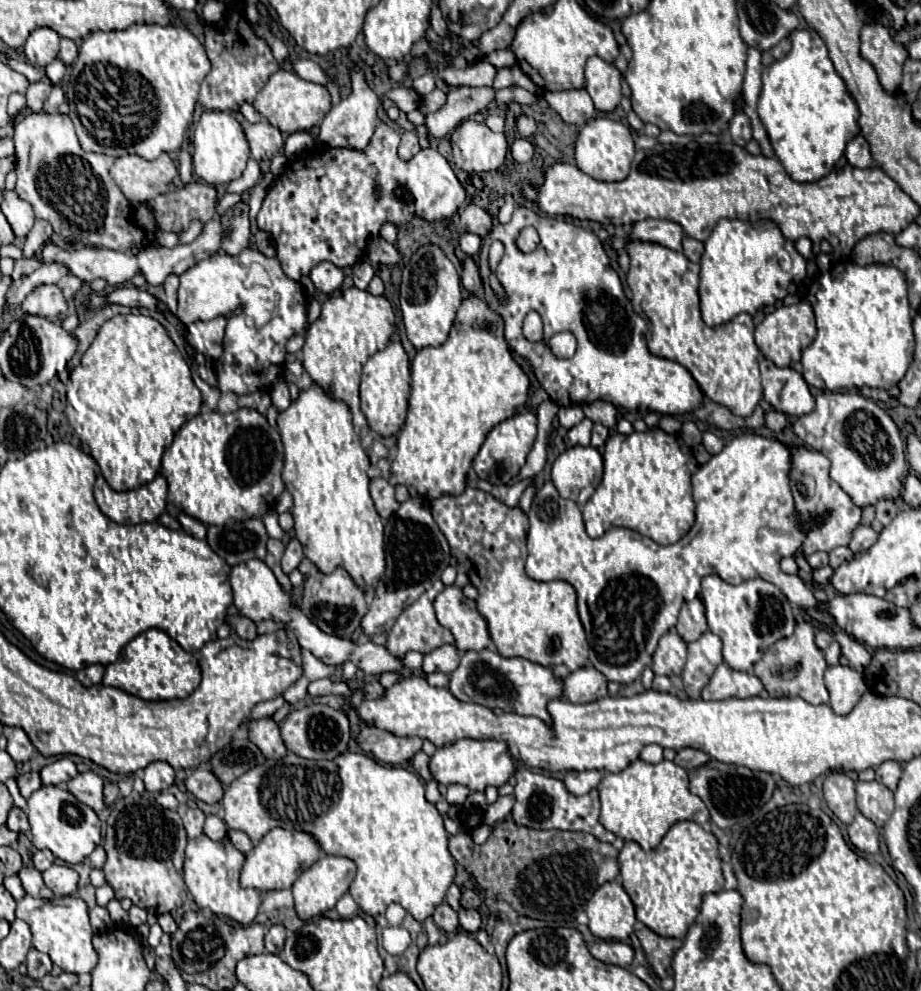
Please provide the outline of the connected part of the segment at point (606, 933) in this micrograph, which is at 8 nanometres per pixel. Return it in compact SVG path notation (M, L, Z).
M608 881L596 889L586 905L586 915L592 935L600 939L628 941L636 923L634 905L616 881Z

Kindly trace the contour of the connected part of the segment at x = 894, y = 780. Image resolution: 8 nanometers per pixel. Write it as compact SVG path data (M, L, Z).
M884 761L878 769L876 769L876 777L878 781L882 781L890 791L894 791L894 787L898 785L898 779L902 775L902 767L896 761Z

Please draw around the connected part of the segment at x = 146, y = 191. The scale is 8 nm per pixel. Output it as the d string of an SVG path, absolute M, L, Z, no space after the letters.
M162 153L154 161L146 161L140 155L126 155L114 161L110 175L128 201L148 203L168 191L178 169L168 153Z

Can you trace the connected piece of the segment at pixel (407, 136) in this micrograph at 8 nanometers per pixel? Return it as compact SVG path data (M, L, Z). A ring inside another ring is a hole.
M406 131L402 135L402 143L398 147L398 153L402 159L410 159L412 155L416 155L420 151L420 143L418 143L418 135L416 131Z

